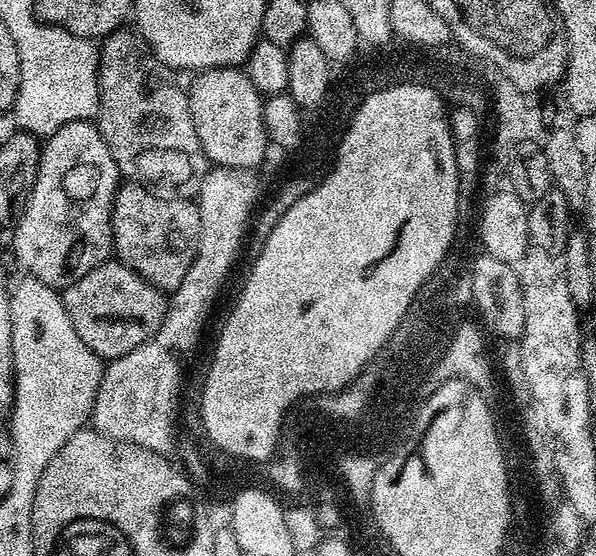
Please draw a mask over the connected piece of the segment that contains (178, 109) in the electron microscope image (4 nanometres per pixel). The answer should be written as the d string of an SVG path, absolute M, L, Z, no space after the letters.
M118 28L100 43L100 66L98 68L98 90L99 90L99 111L95 117L95 125L100 130L103 140L107 144L107 148L111 152L111 156L117 165L117 173L122 179L128 180L130 183L144 186L153 191L161 198L187 198L196 199L201 192L201 185L207 173L207 159L205 153L201 150L201 141L195 132L195 120L191 120L191 112L189 111L189 95L184 89L180 90L180 85L160 85L151 81L147 70L141 67L141 62L137 59L137 46L133 43L131 35L125 31L125 28Z

